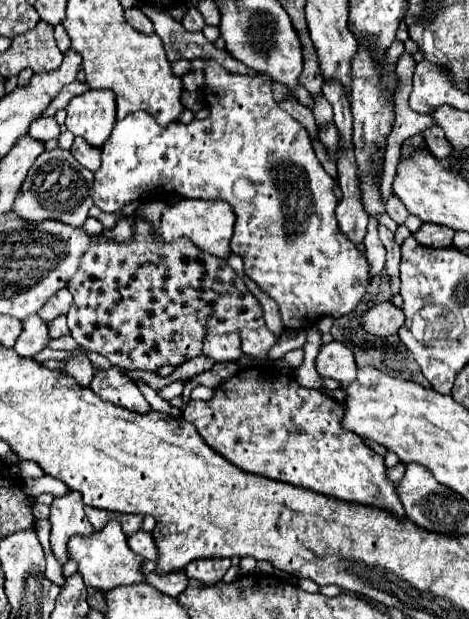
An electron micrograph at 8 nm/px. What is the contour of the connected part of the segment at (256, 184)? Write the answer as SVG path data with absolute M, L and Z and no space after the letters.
M206 61L206 71L204 71L204 79L206 79L206 87L204 87L204 99L206 103L210 105L210 117L204 119L204 121L198 121L194 119L192 123L184 125L184 123L172 123L168 125L166 129L160 127L154 117L150 117L150 113L146 111L136 111L136 113L130 113L128 117L124 117L122 121L116 123L112 135L108 137L106 145L102 145L102 165L100 169L94 173L94 205L106 213L118 213L122 211L124 205L132 203L132 201L148 201L152 197L152 193L176 193L176 195L182 195L186 199L208 199L208 201L226 201L230 203L230 207L236 211L238 215L238 233L232 235L232 243L230 243L230 249L232 253L238 253L244 261L244 271L246 275L264 291L268 293L280 307L280 313L282 313L282 319L284 319L284 325L288 329L304 329L306 327L306 321L308 325L316 323L320 317L324 315L334 315L334 317L342 317L342 315L348 315L356 309L356 305L360 303L360 299L364 297L366 293L366 287L368 287L368 263L366 263L366 257L364 253L360 253L356 249L354 243L350 243L346 239L346 235L338 229L338 221L334 217L334 209L336 209L336 197L332 193L334 189L334 179L324 171L322 163L318 161L314 149L312 149L312 143L310 143L310 137L308 137L308 131L304 129L302 123L298 123L294 117L290 117L284 109L278 107L278 103L272 99L272 81L268 75L256 75L256 77L244 77L244 75L232 75L228 73L226 69L222 69L216 61Z

